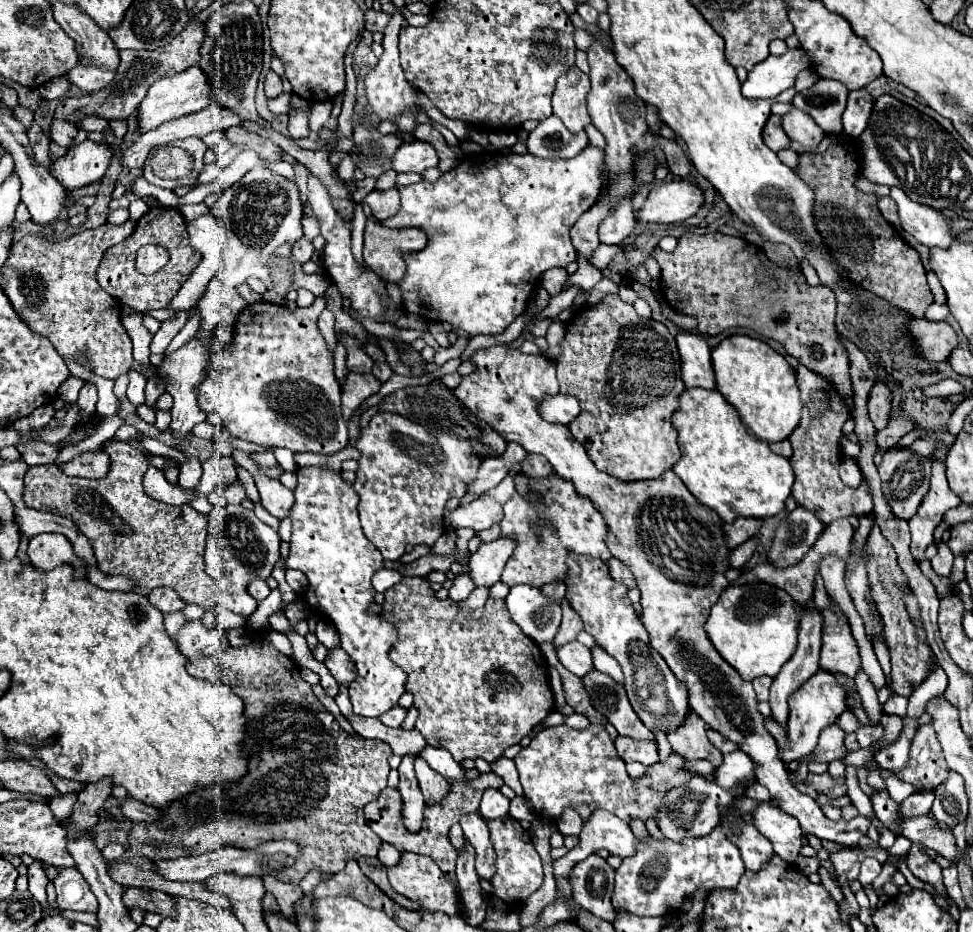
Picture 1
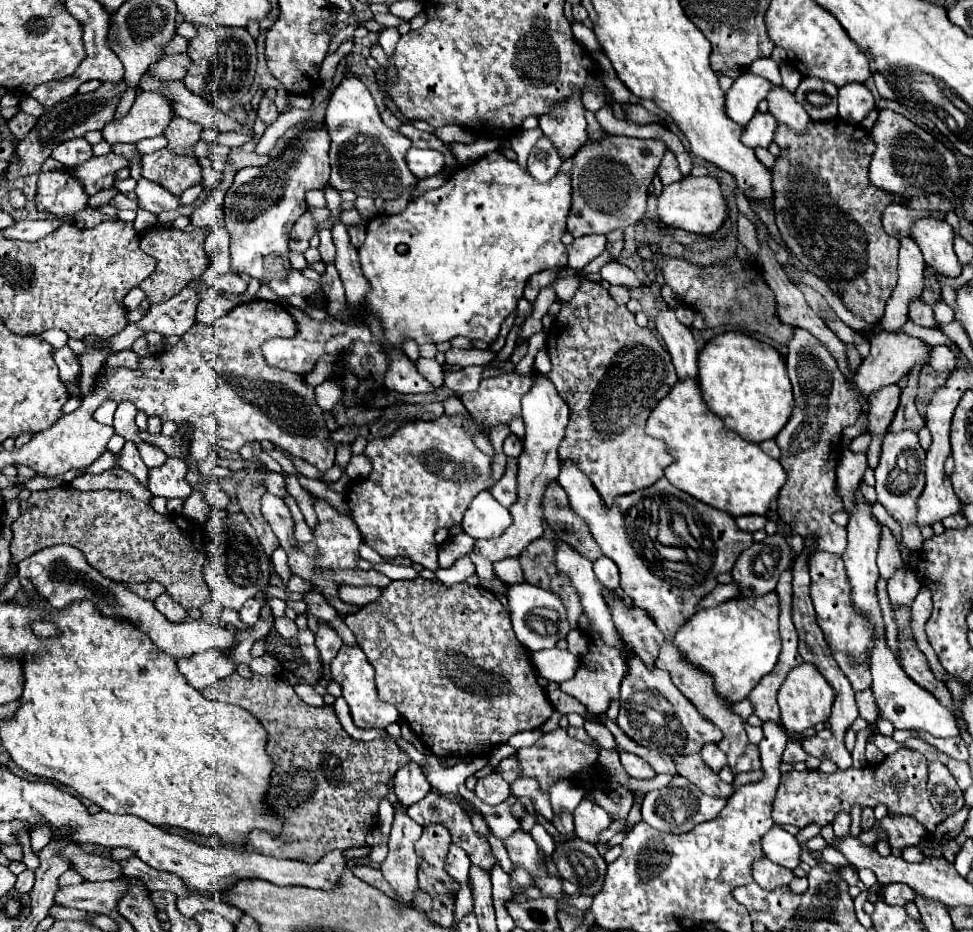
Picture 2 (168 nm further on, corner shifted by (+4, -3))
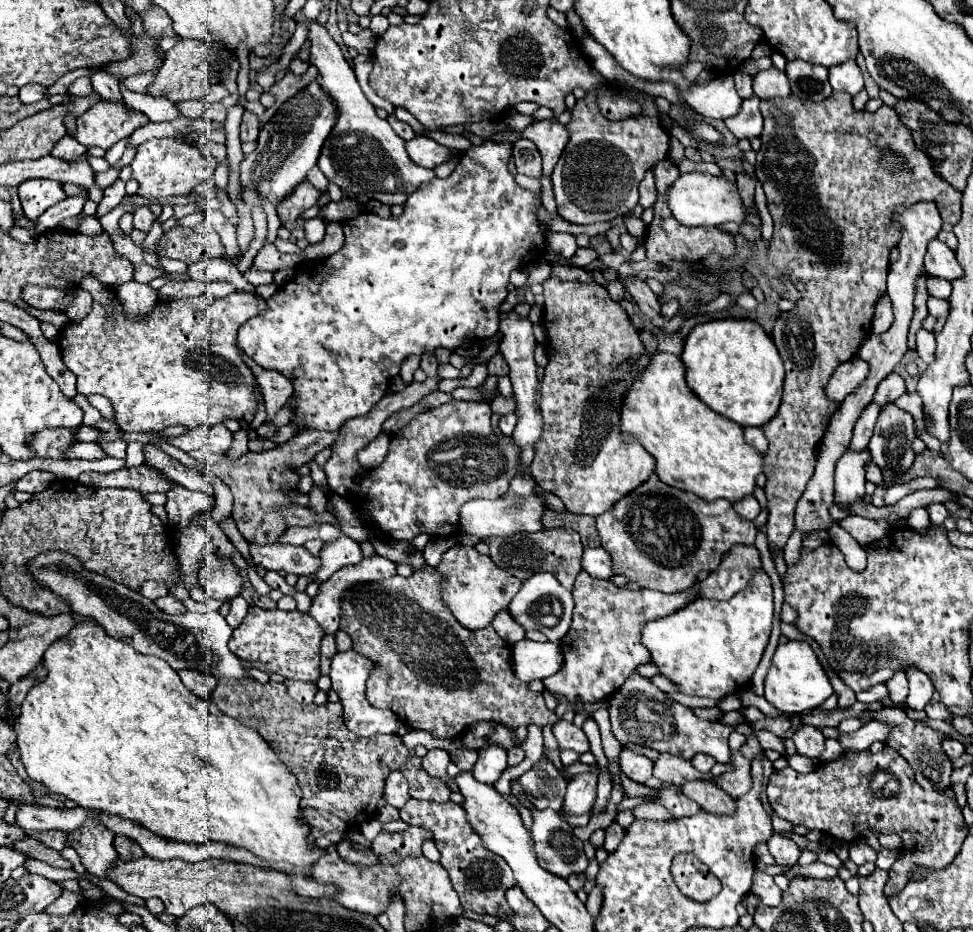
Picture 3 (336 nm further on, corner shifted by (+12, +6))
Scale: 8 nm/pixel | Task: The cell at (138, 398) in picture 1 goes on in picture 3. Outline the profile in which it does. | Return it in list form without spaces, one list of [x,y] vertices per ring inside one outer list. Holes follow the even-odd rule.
[[[131,442],[131,444],[129,444],[129,448],[127,448],[127,458],[125,458],[125,468],[143,464],[143,452],[141,452],[141,448],[143,448],[141,442]]]

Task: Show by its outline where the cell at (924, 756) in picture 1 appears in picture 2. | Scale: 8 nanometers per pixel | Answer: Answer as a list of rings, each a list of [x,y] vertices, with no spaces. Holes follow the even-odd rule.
[[[901,747],[895,753],[887,755],[885,761],[875,769],[875,767],[861,767],[861,769],[845,769],[845,771],[835,771],[831,775],[823,771],[789,771],[781,775],[781,783],[777,787],[777,795],[773,801],[773,821],[777,825],[797,825],[805,827],[809,823],[819,823],[827,825],[833,821],[833,817],[839,811],[849,811],[851,805],[861,803],[863,807],[875,807],[879,803],[889,807],[889,813],[903,813],[903,815],[913,815],[927,833],[935,829],[945,817],[939,815],[931,803],[929,803],[929,793],[927,793],[927,759],[923,753]]]

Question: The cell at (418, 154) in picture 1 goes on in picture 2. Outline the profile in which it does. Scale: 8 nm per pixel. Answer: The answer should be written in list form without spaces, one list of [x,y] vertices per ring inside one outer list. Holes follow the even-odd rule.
[[[411,147],[407,151],[407,167],[417,179],[425,179],[425,177],[441,173],[443,165],[445,165],[445,161],[443,161],[441,153],[433,151],[433,149]]]

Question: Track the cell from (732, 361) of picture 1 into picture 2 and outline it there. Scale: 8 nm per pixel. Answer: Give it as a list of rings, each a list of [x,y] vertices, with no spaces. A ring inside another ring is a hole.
[[[721,333],[713,337],[705,349],[699,353],[699,387],[705,403],[713,413],[717,413],[729,429],[739,433],[743,439],[761,443],[775,439],[777,433],[785,427],[793,411],[793,393],[787,377],[787,367],[783,357],[767,343],[761,343],[743,333]]]

